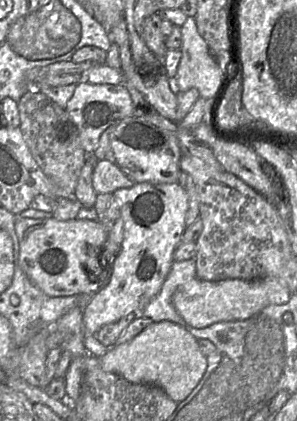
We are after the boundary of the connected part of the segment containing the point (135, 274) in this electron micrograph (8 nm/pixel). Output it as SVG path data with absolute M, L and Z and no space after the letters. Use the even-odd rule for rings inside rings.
M135 183L130 188L113 192L123 219L123 241L116 256L109 282L95 293L82 313L86 336L94 335L102 326L141 311L160 291L174 262L173 253L181 243L186 228L188 198L178 183Z

